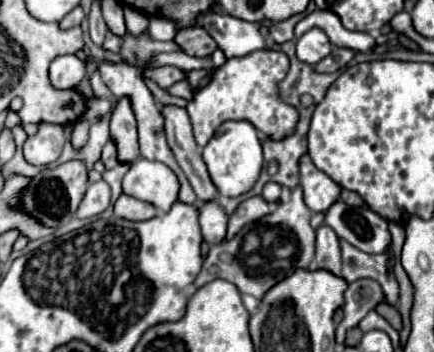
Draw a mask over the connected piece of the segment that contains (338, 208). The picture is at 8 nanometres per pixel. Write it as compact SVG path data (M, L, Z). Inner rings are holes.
M337 201L327 211L325 223L339 239L345 239L369 255L387 253L391 247L389 223L369 207L349 207L343 201Z

